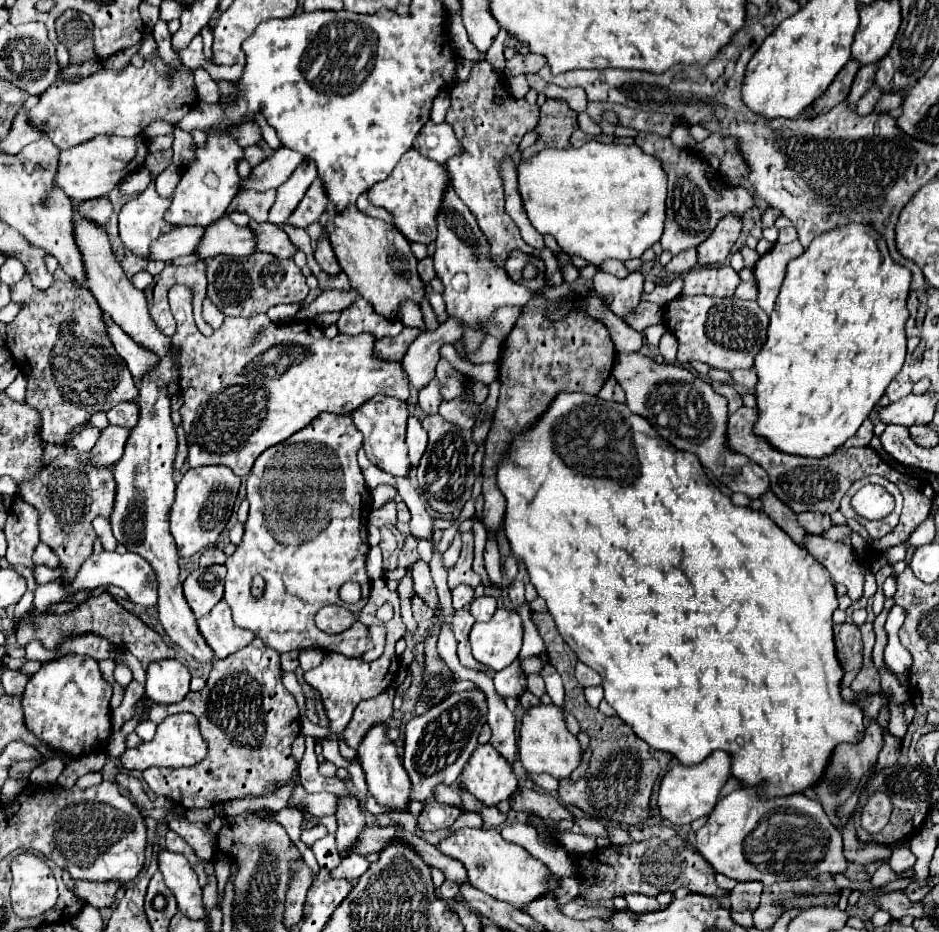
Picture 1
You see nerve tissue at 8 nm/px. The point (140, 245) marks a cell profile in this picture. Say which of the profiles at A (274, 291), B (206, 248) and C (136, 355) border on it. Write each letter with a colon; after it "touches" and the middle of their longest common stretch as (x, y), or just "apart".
A: apart
B: apart
C: apart

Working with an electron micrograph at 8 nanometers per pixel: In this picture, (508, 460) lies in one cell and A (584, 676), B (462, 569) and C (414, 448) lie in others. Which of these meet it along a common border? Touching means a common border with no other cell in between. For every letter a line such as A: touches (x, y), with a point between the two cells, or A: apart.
A: touches (592, 668)
B: apart
C: apart

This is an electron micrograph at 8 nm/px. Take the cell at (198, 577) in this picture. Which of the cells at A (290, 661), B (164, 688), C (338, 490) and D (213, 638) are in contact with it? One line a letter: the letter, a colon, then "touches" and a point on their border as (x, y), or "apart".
A: apart
B: apart
C: touches (224, 580)
D: touches (210, 610)

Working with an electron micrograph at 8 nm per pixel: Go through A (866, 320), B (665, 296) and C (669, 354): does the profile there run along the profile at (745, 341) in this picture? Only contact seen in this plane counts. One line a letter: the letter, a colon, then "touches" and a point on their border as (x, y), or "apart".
A: touches (765, 341)
B: touches (671, 300)
C: touches (678, 345)

